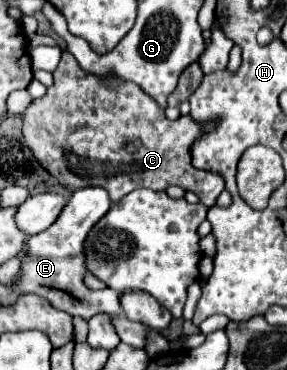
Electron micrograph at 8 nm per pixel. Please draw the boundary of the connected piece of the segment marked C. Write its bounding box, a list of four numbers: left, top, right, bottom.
[23,51,225,205]

